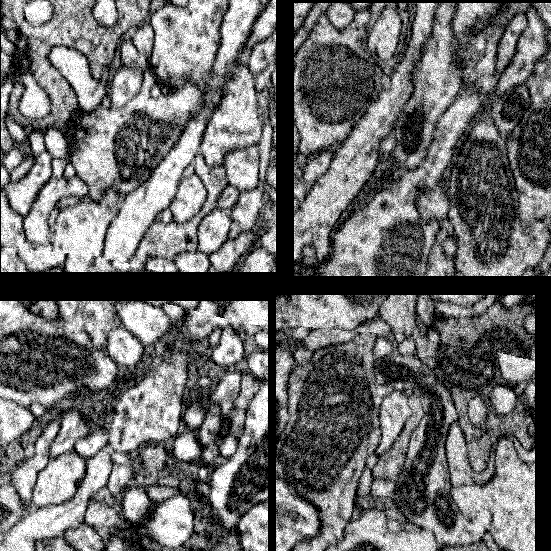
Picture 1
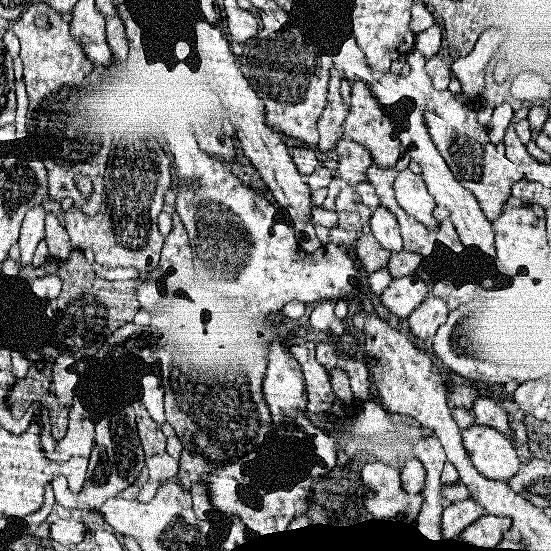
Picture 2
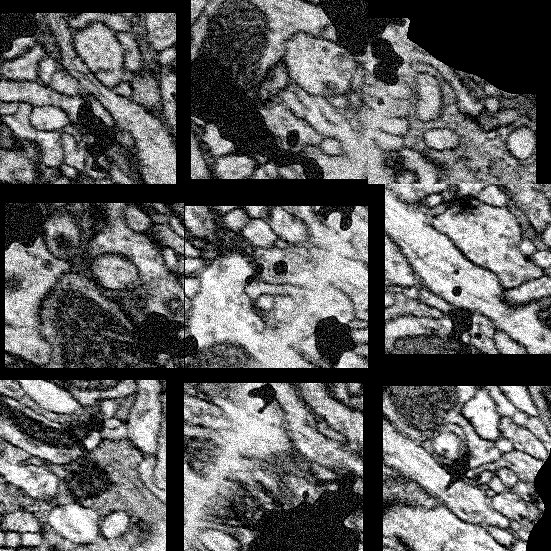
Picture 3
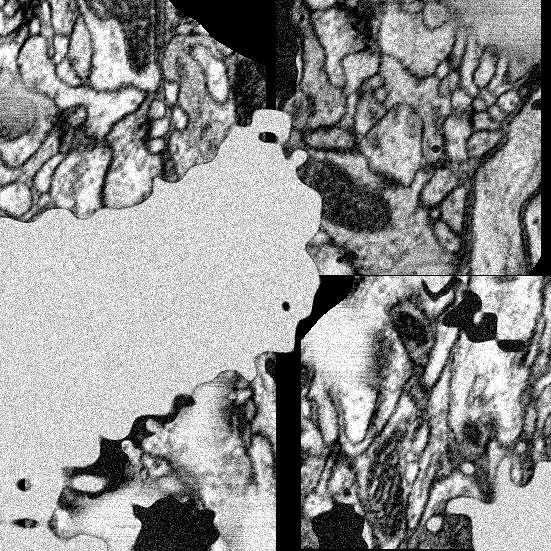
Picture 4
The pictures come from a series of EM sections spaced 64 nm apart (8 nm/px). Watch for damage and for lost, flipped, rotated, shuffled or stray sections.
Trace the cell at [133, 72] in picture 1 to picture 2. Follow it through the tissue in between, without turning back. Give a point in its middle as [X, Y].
[439, 71]

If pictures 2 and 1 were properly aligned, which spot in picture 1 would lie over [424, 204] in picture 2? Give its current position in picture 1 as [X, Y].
[178, 206]

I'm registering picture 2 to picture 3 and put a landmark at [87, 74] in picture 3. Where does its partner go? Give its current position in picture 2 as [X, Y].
[462, 457]

